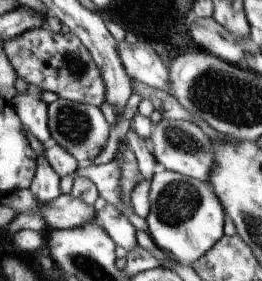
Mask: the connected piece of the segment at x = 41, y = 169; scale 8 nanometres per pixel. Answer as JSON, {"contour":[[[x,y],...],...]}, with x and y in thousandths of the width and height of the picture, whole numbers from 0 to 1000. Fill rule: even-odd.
{"contour":[[[172,534],[164,548],[149,552],[145,580],[137,633],[126,637],[115,673],[126,676],[134,705],[156,726],[187,726],[187,719],[202,719],[202,708],[240,694],[240,683],[233,683],[233,648],[225,648],[229,626],[221,612],[210,612],[202,591],[187,584]]]}

